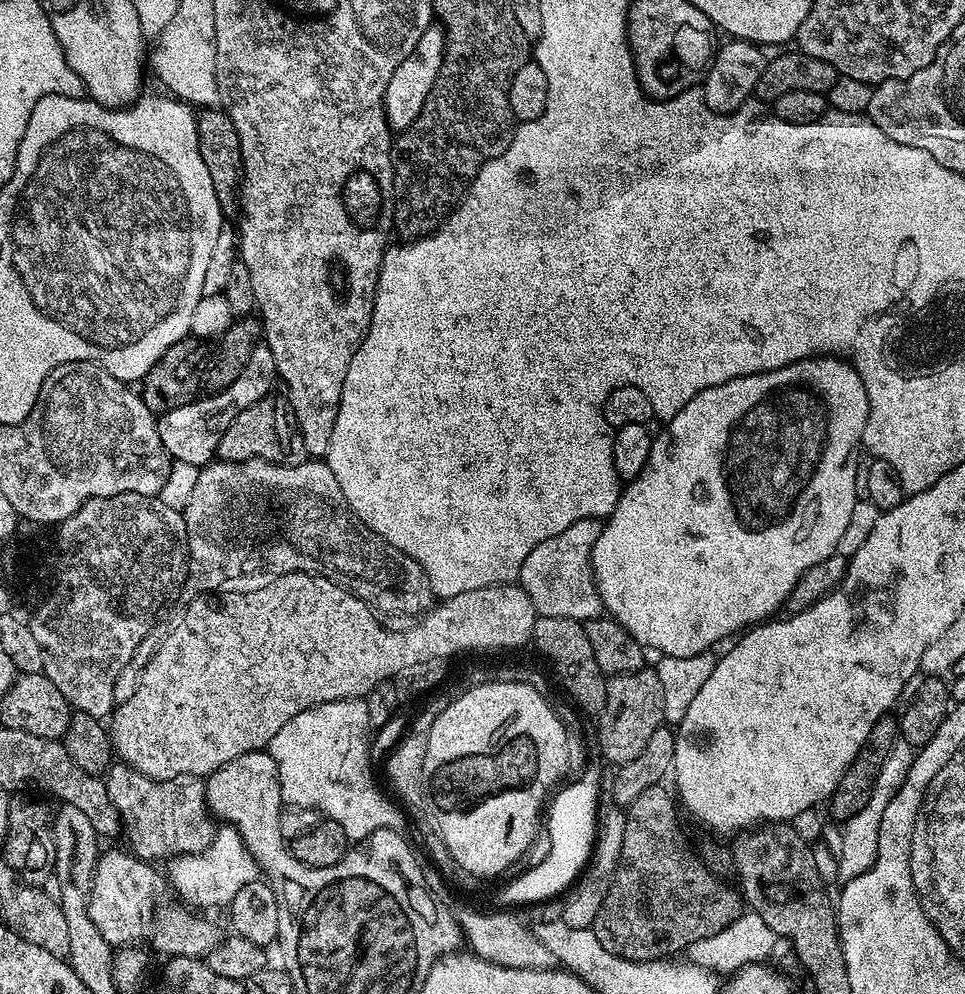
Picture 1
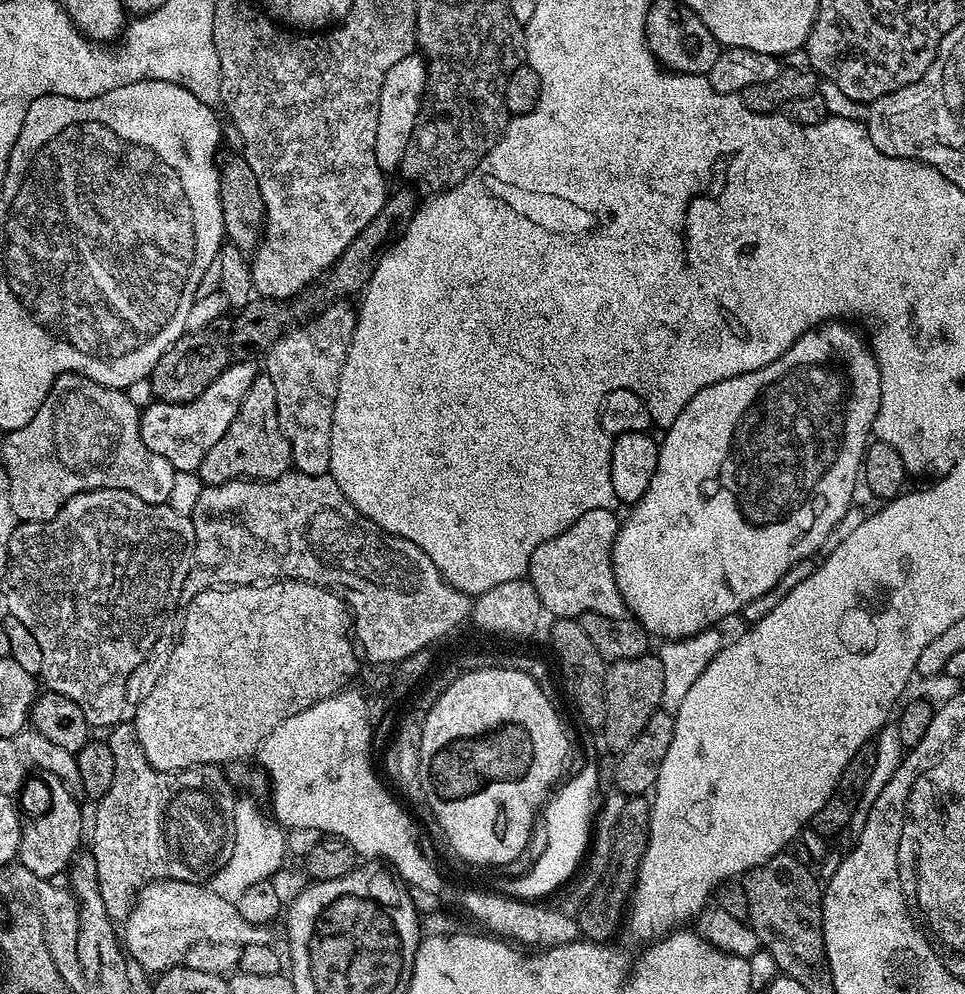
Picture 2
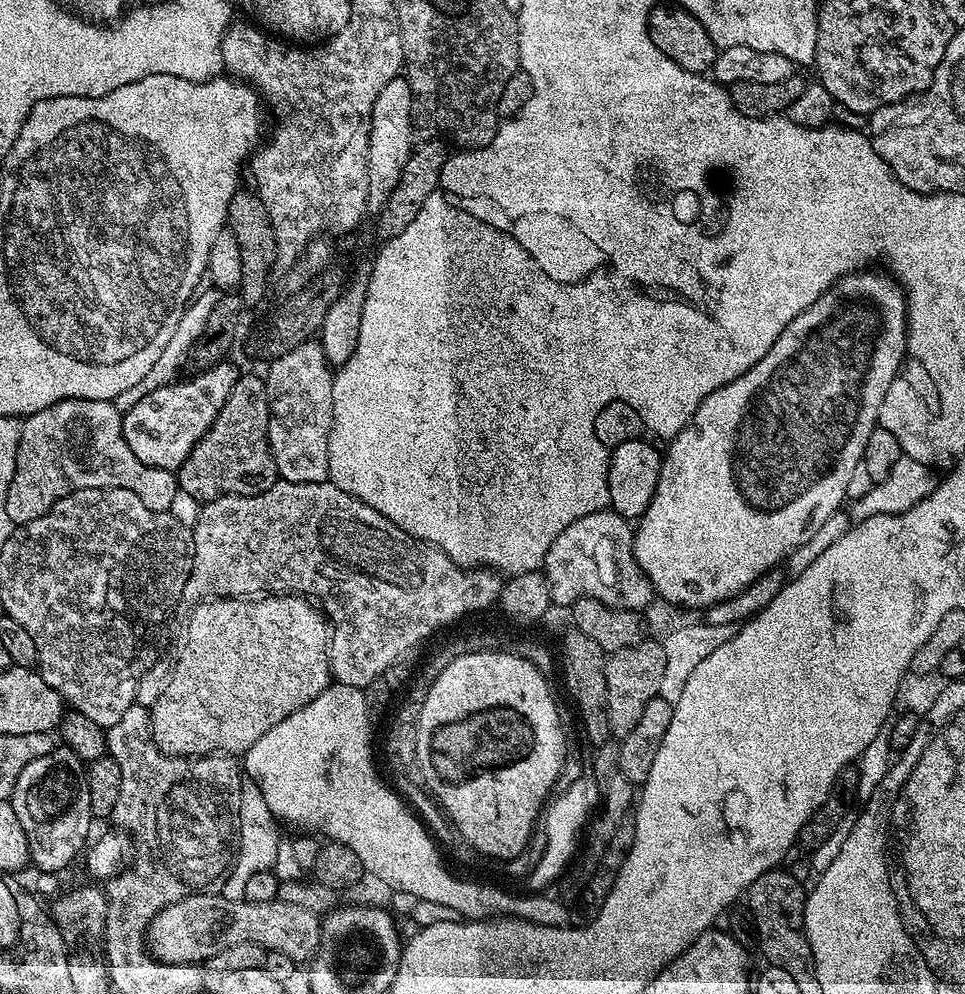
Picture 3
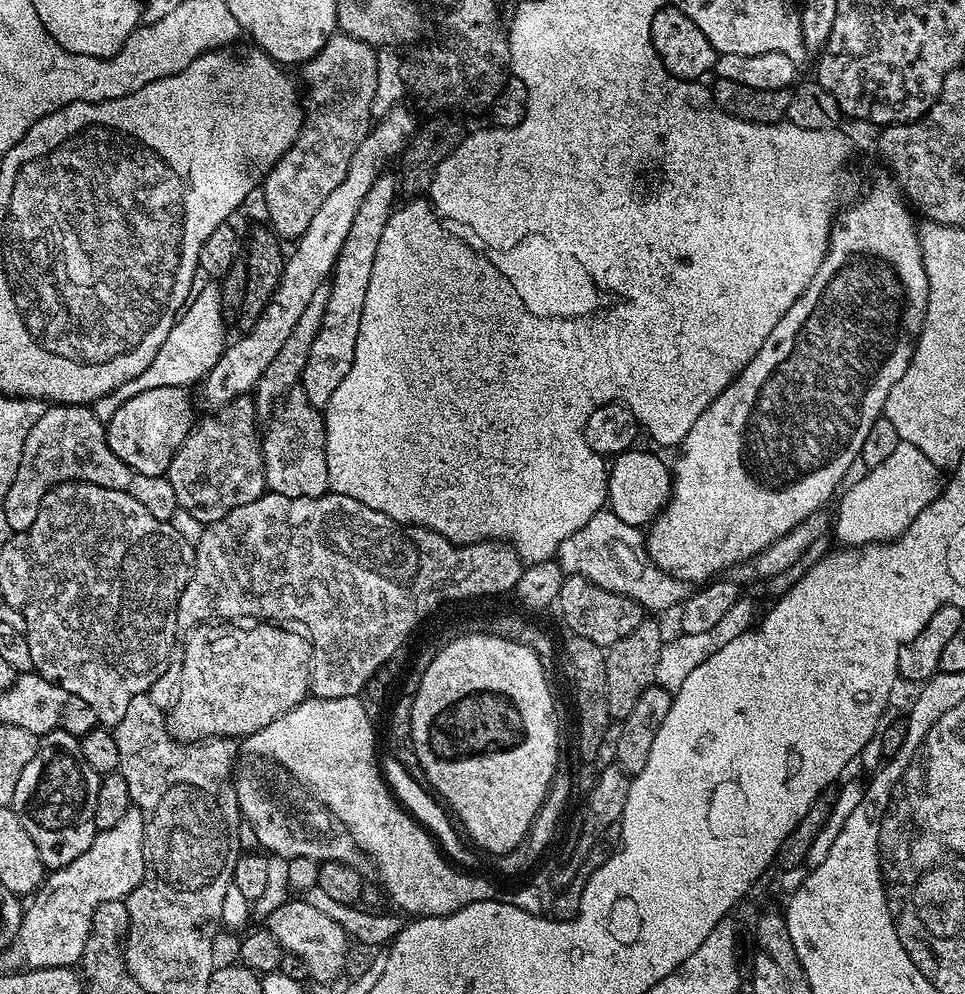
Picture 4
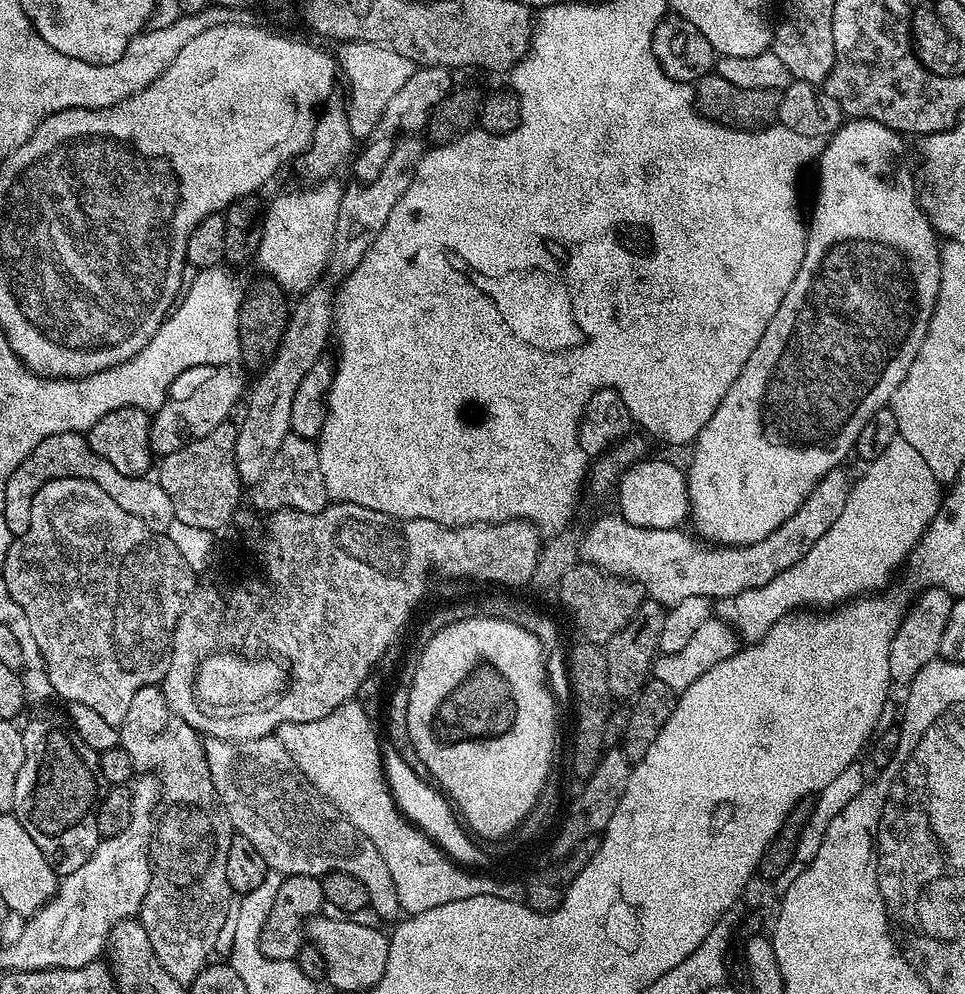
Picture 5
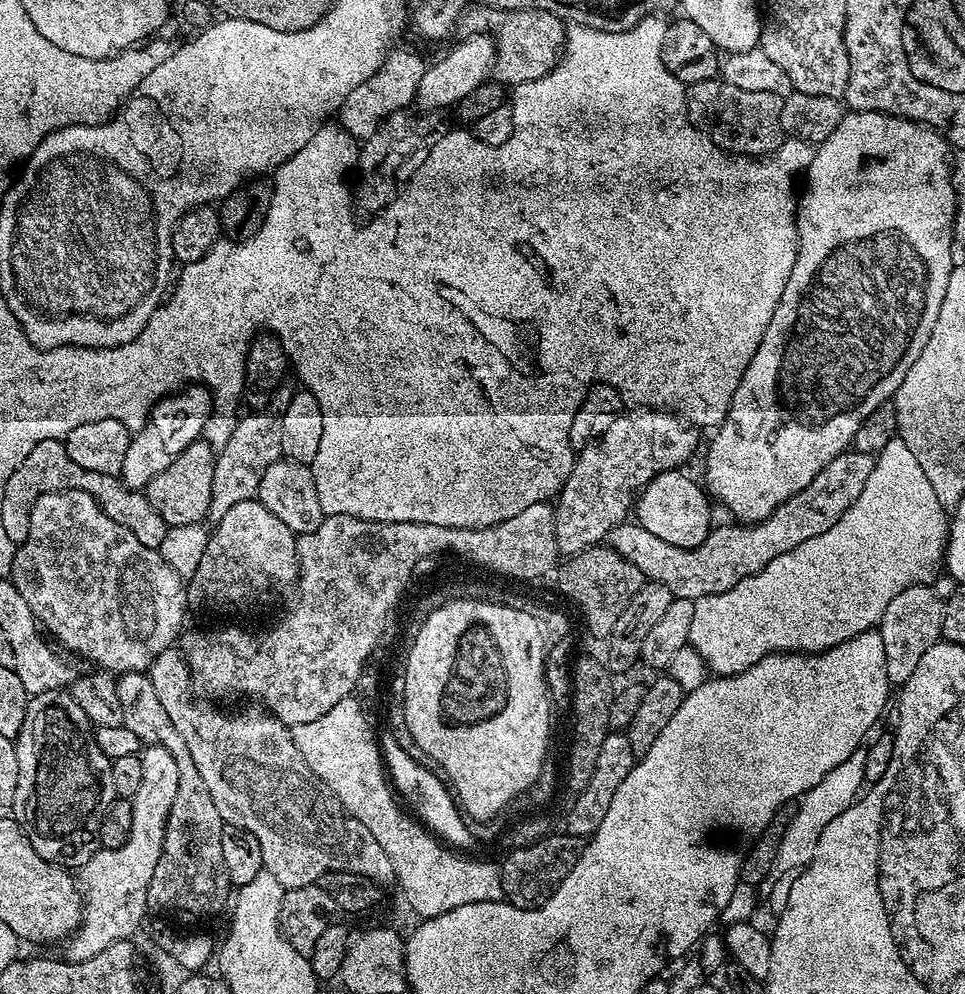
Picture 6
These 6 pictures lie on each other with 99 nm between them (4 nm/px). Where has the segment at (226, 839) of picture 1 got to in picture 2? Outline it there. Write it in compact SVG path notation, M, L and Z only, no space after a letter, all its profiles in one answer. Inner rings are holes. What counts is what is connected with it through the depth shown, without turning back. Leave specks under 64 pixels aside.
M250 796L237 797L234 810L235 826L235 848L232 851L232 857L228 860L226 866L213 873L208 882L208 887L219 897L235 903L242 896L247 887L254 885L255 882L269 880L275 877L275 873L281 868L284 862L284 856L287 857L287 837L279 825L270 822L268 825L259 808L256 807L257 801Z

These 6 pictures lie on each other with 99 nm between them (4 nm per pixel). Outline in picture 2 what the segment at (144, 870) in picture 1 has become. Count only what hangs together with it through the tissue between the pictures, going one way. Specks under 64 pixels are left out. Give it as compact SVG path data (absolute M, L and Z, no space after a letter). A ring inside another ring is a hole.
M153 880L139 889L132 913L122 924L125 953L151 974L183 965L186 950L198 944L272 944L271 927L248 922L235 903L219 897L208 886L190 880Z

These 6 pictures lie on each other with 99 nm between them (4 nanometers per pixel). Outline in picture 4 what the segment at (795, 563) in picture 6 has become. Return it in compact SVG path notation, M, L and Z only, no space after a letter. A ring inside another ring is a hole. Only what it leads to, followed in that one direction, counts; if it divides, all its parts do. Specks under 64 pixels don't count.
M901 442L879 466L867 469L861 480L849 483L839 497L840 505L834 512L834 532L844 546L882 544L896 540L940 496L942 469L934 466L918 446ZM941 476L941 480L940 480ZM849 487L849 488L848 488ZM848 488L848 489L847 489Z

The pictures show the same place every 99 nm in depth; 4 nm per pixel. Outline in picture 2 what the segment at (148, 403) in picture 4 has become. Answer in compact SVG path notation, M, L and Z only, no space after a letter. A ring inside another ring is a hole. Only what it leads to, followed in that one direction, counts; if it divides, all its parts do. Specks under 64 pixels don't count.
M240 358L235 362L229 363L226 370L222 370L222 374L218 374L218 378L214 378L214 382L210 382L210 386L206 386L206 390L202 390L202 394L198 394L198 398L194 398L185 404L161 404L152 402L147 405L140 413L140 437L146 447L154 454L165 456L170 462L170 466L174 466L177 472L196 472L199 469L202 458L206 458L214 445L217 444L218 438L222 438L222 434L226 434L226 426L230 426L230 422L234 422L234 414L238 414L238 406L242 406L242 398L246 398L246 390L250 390L250 386L258 375L255 359Z

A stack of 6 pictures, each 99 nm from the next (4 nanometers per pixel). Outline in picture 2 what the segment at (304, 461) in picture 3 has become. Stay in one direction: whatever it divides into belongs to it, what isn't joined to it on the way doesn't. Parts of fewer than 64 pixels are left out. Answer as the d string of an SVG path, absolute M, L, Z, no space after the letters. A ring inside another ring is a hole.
M344 302L331 304L311 322L293 327L274 341L266 353L266 374L274 382L274 394L278 394L280 429L290 442L292 468L302 474L322 476L330 466L330 430L338 378L356 329L357 309L346 305Z

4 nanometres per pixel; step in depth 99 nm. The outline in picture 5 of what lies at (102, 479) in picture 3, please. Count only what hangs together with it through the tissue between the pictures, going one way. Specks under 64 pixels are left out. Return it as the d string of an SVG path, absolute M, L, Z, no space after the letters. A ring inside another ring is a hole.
M63 432L38 442L38 446L30 450L28 457L20 463L18 470L14 470L14 474L10 474L6 482L6 502L2 505L2 510L6 514L6 526L13 537L30 530L30 506L34 506L34 494L38 494L38 490L42 490L46 482L62 478L94 482L102 490L106 490L106 494L110 494L110 498L114 498L114 502L118 502L122 510L134 514L155 532L167 533L170 522L176 519L174 506L170 506L170 497L155 479L118 474L118 470L114 470L114 466L110 466L106 458L99 456L81 433Z

